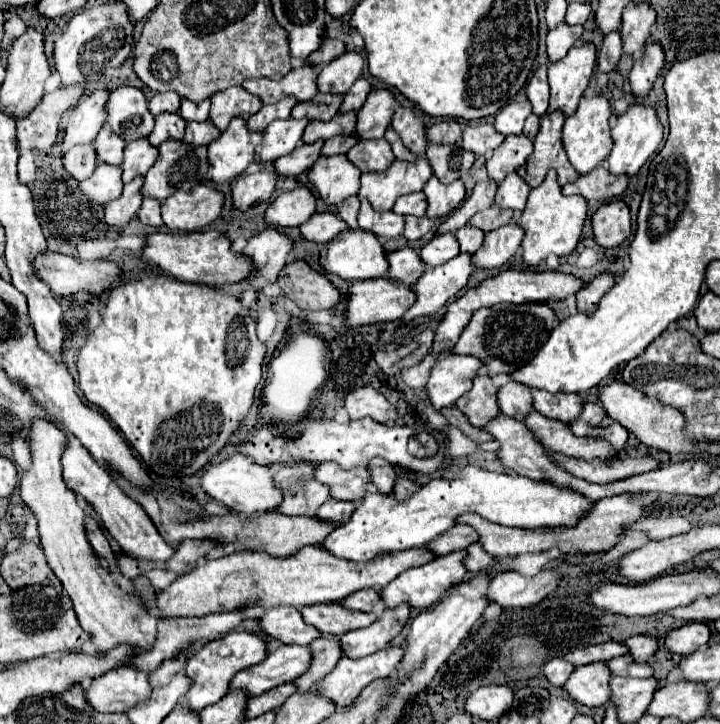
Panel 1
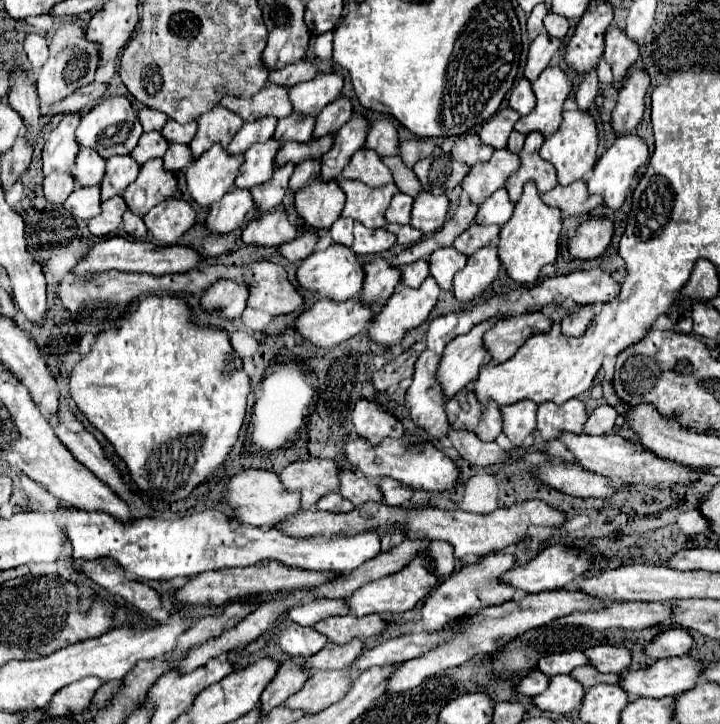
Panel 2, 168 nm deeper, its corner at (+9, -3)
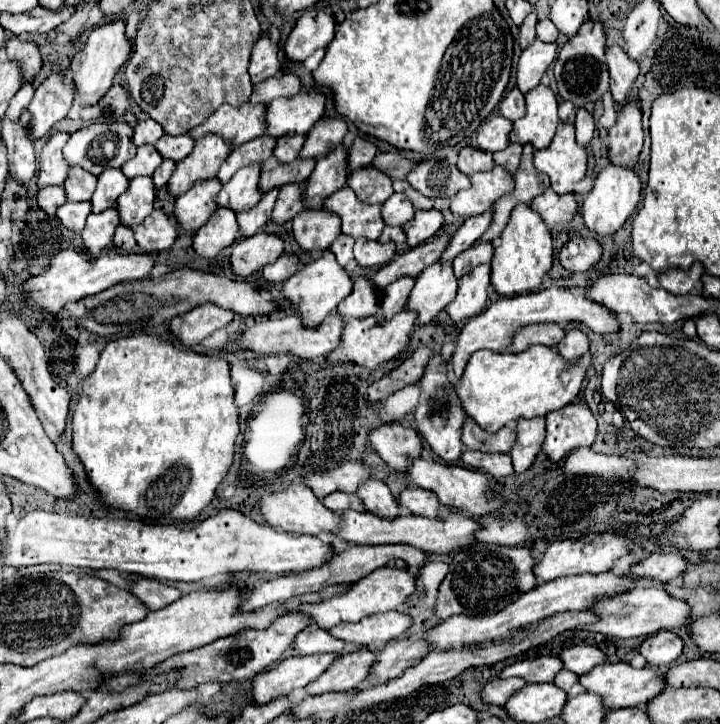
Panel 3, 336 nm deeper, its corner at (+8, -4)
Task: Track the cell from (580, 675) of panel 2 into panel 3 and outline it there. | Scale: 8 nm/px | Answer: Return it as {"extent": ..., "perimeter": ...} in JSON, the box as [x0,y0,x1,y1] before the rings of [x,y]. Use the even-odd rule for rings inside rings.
{"extent":[554,669,586,697],"perimeter":[[[562,669],[562,673],[558,675],[558,679],[554,679],[554,683],[556,683],[560,689],[568,691],[570,697],[572,697],[572,695],[578,695],[578,693],[586,693],[586,689],[582,689],[582,683],[578,683],[578,681],[580,681],[580,677],[578,677],[576,673],[566,671],[566,669]]]}

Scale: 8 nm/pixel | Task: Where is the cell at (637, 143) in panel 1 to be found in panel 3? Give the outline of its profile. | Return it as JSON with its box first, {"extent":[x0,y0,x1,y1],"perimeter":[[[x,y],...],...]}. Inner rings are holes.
{"extent":[582,165,642,235],"perimeter":[[[624,165],[604,167],[598,173],[592,191],[586,195],[586,199],[582,203],[582,217],[584,217],[586,227],[596,231],[598,235],[612,235],[634,213],[634,209],[636,209],[636,205],[640,201],[640,191],[642,191],[640,177],[638,177],[638,173],[634,169],[624,167]]]}

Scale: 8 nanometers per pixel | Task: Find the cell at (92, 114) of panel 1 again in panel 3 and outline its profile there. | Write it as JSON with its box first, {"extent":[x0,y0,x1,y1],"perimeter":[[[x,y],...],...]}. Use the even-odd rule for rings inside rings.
{"extent":[38,133,70,187],"perimeter":[[[54,133],[50,135],[50,139],[46,141],[46,145],[42,147],[42,155],[40,155],[40,173],[38,173],[38,187],[46,187],[46,185],[62,185],[66,175],[68,175],[68,163],[62,155],[62,147],[66,145],[66,141],[70,139],[70,133]]]}

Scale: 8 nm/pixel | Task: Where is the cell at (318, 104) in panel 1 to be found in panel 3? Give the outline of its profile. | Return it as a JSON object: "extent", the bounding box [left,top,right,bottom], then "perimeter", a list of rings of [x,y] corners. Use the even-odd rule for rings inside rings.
{"extent":[274,135,304,161],"perimeter":[[[284,135],[284,137],[278,137],[278,143],[276,143],[276,149],[274,149],[274,155],[278,157],[278,161],[294,161],[304,145],[304,135]]]}

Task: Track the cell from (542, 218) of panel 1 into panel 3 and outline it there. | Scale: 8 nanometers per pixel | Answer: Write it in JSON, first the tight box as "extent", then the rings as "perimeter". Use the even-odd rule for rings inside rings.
{"extent":[492,205,554,295],"perimeter":[[[516,205],[512,217],[494,247],[492,285],[500,295],[520,295],[538,291],[544,273],[552,267],[554,245],[552,233],[542,217],[530,205]]]}

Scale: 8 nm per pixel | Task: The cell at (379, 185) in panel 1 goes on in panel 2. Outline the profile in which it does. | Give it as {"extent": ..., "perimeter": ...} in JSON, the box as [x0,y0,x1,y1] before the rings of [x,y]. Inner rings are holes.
{"extent":[337,178,399,228],"perimeter":[[[337,178],[337,184],[345,192],[345,218],[353,218],[361,222],[367,228],[383,228],[387,224],[385,210],[399,188],[395,184],[387,184],[383,188],[369,188],[357,180],[341,180]]]}

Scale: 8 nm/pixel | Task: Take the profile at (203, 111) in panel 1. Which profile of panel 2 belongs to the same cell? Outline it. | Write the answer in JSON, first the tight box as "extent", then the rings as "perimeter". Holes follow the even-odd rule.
{"extent":[161,120,197,144],"perimeter":[[[167,120],[165,128],[161,130],[161,134],[165,136],[165,140],[169,140],[171,144],[189,144],[193,140],[197,132],[197,124],[179,124],[175,120]]]}

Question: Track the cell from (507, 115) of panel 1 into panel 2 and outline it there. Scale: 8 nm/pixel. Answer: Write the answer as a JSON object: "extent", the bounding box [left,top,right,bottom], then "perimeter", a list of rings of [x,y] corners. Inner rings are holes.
{"extent":[479,106,519,150],"perimeter":[[[509,106],[501,108],[497,114],[493,114],[479,132],[479,138],[483,144],[501,150],[507,146],[507,138],[515,126],[515,122],[519,120],[519,114],[515,110],[511,110]]]}

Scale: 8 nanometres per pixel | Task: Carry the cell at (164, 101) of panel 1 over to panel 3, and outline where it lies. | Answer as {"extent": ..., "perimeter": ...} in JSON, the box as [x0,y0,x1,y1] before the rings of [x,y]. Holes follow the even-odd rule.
{"extent":[134,119,164,147],"perimeter":[[[146,119],[146,121],[140,121],[136,127],[134,127],[134,143],[140,147],[140,145],[146,145],[146,143],[156,143],[160,137],[164,135],[164,129],[162,125],[158,125],[156,121],[152,119]]]}

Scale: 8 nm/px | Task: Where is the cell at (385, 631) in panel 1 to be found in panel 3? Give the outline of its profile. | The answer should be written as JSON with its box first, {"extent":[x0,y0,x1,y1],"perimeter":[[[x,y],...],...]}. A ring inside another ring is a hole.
{"extent":[252,653,340,705],"perimeter":[[[318,653],[306,657],[288,657],[280,661],[272,671],[254,677],[252,705],[266,703],[274,697],[290,695],[296,689],[304,689],[308,683],[316,681],[336,659],[340,659],[340,655],[336,653]]]}

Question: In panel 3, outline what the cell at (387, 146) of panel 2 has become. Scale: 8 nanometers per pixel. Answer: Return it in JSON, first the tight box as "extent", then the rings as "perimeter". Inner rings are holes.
{"extent":[348,137,378,169],"perimeter":[[[356,137],[352,147],[350,147],[350,159],[348,159],[348,167],[350,169],[358,169],[358,167],[366,167],[374,161],[378,153],[378,147],[366,139],[366,137]]]}

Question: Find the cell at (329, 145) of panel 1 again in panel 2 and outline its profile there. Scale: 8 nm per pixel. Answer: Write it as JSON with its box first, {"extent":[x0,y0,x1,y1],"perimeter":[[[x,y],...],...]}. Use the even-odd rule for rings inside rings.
{"extent":[289,160,321,192],"perimeter":[[[319,160],[301,162],[299,166],[295,166],[295,172],[293,172],[291,180],[289,180],[289,190],[297,192],[297,190],[309,186],[313,180],[317,180],[319,170],[321,170],[321,162]]]}

